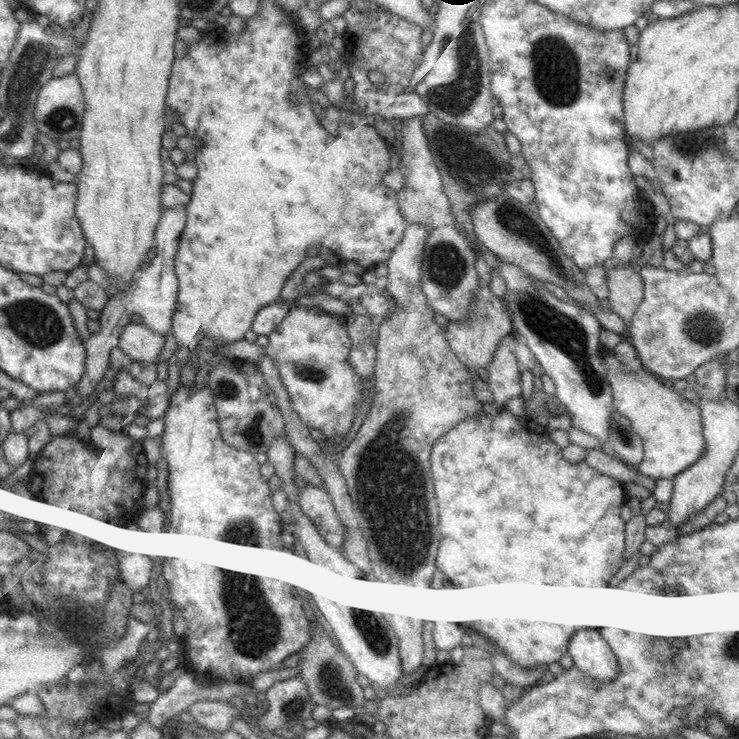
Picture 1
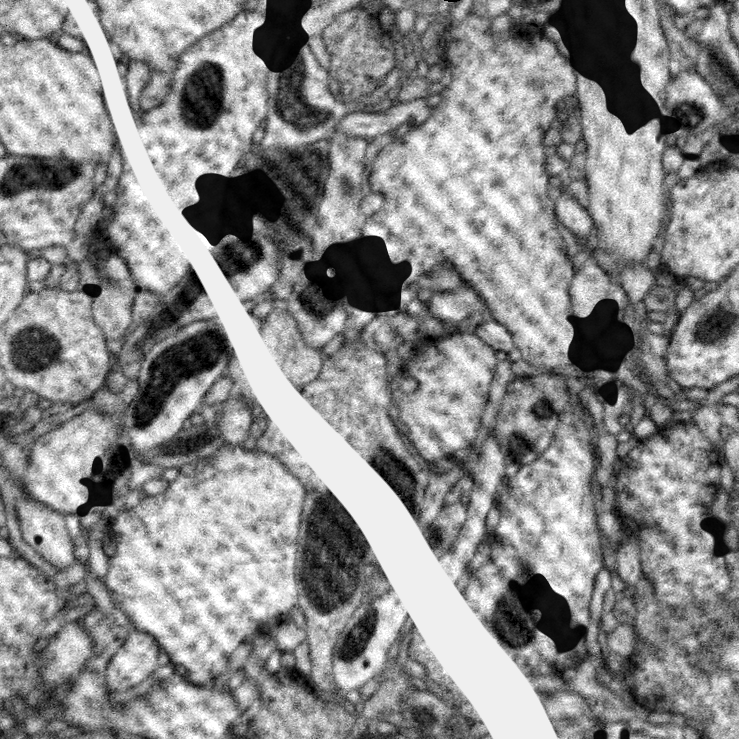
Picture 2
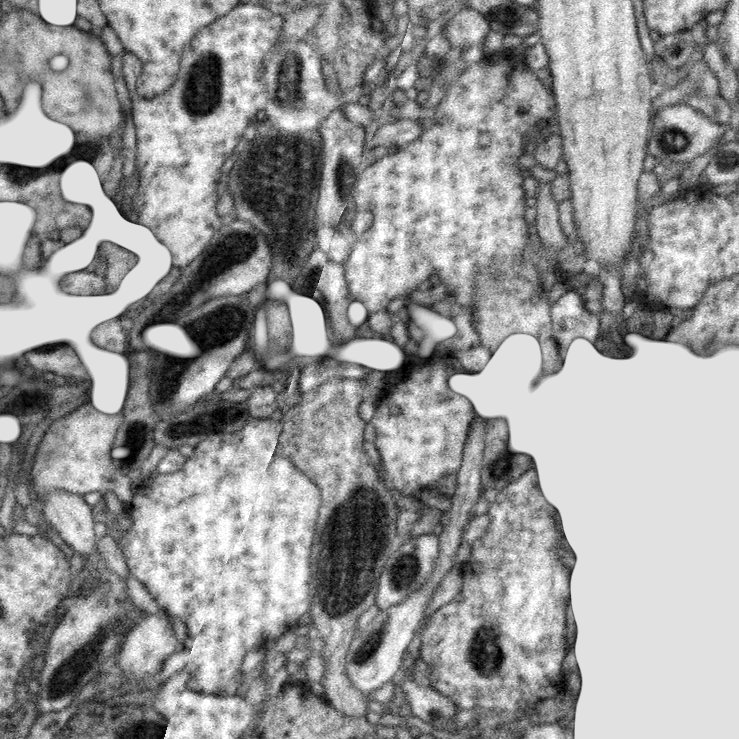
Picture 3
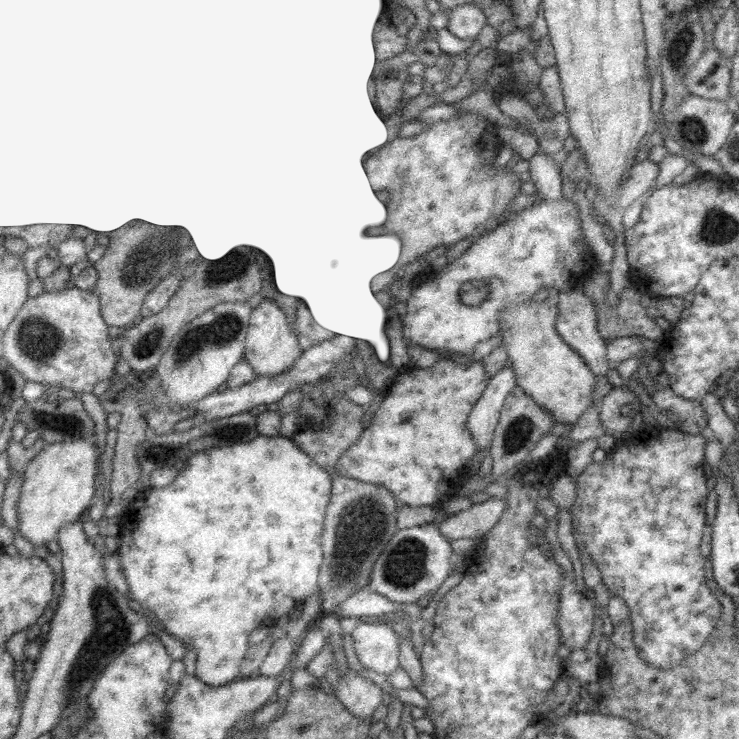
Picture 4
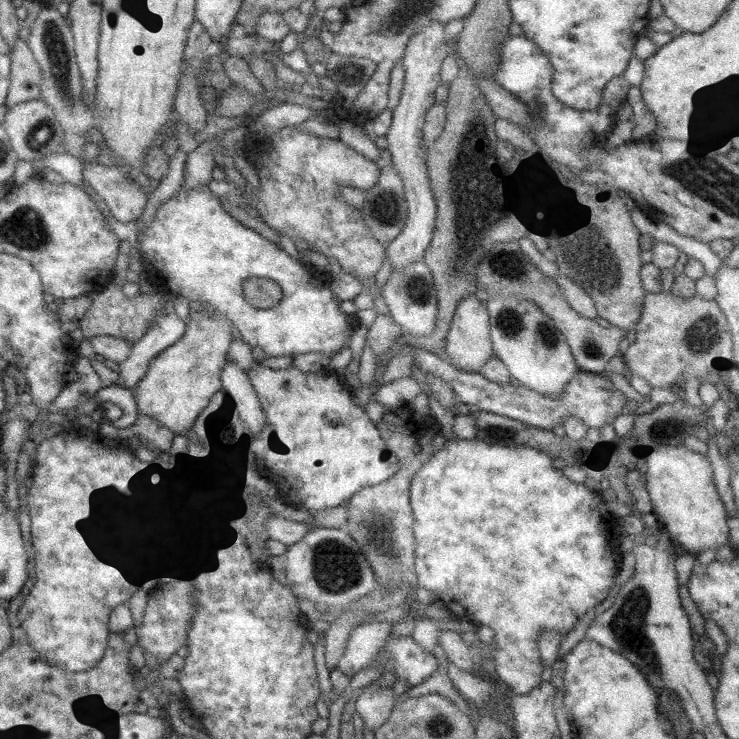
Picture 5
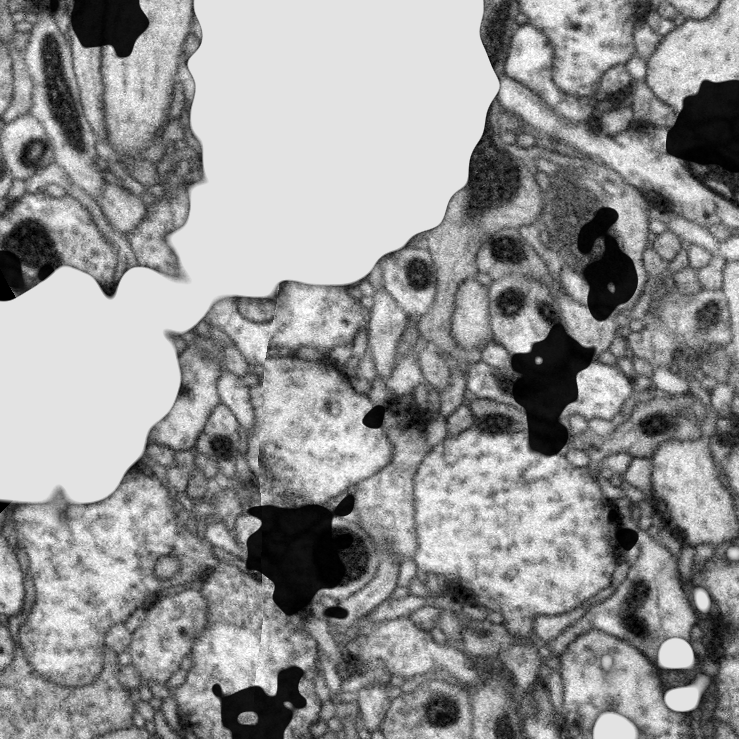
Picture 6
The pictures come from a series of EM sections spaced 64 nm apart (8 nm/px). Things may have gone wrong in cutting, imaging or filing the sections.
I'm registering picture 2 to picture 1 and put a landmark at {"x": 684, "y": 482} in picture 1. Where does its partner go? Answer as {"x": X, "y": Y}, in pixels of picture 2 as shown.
{"x": 52, "y": 516}

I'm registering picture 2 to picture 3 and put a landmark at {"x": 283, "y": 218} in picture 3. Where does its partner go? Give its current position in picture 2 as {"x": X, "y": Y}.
{"x": 286, "y": 228}

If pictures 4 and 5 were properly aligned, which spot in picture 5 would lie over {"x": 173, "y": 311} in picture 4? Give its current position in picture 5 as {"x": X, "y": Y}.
{"x": 565, "y": 311}

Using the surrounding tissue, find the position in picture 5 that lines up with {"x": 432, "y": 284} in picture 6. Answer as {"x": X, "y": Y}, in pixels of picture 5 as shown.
{"x": 430, "y": 297}

